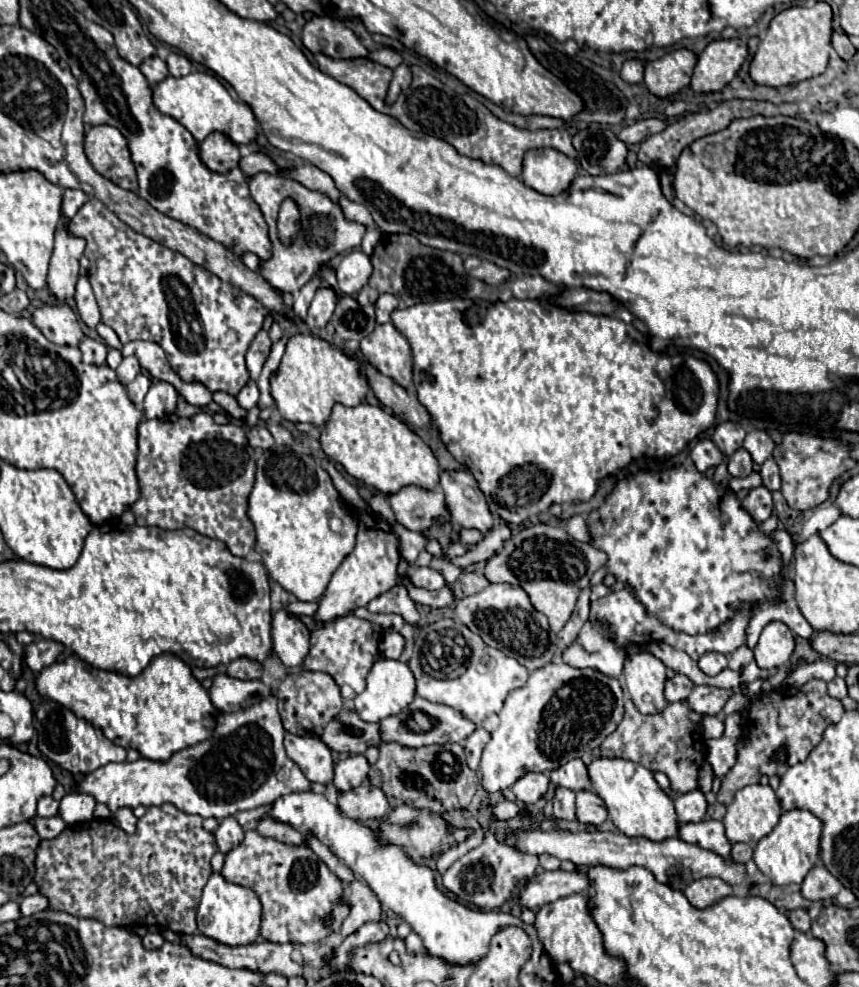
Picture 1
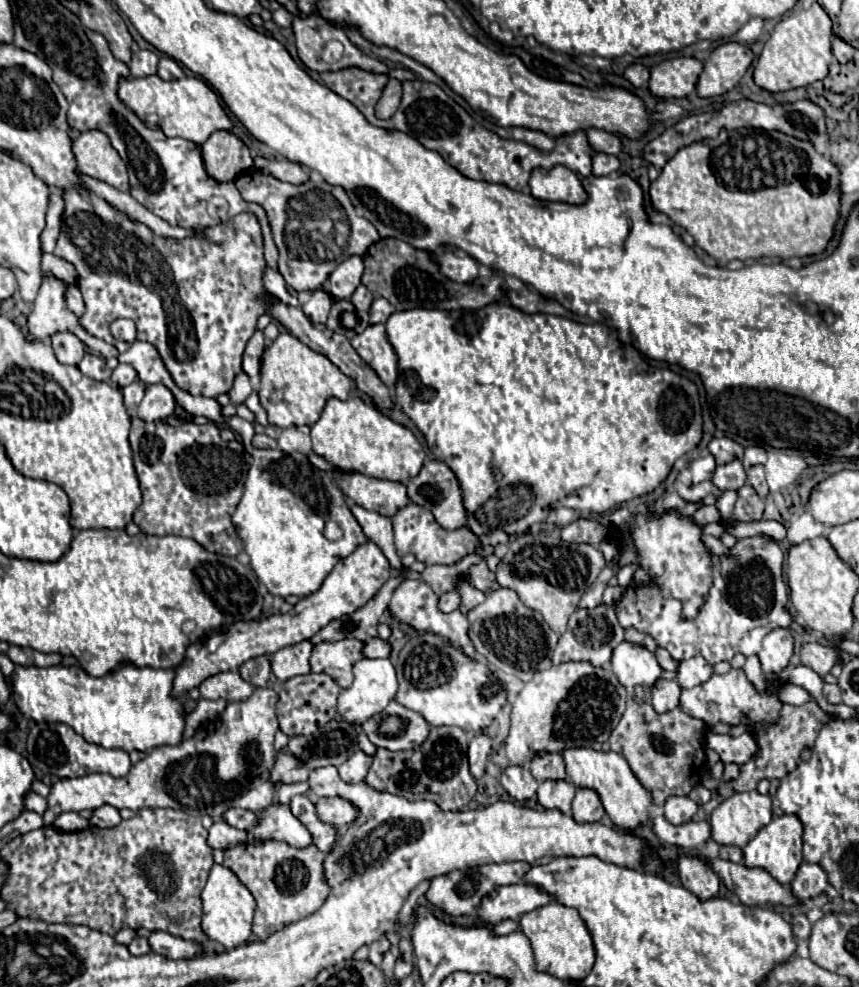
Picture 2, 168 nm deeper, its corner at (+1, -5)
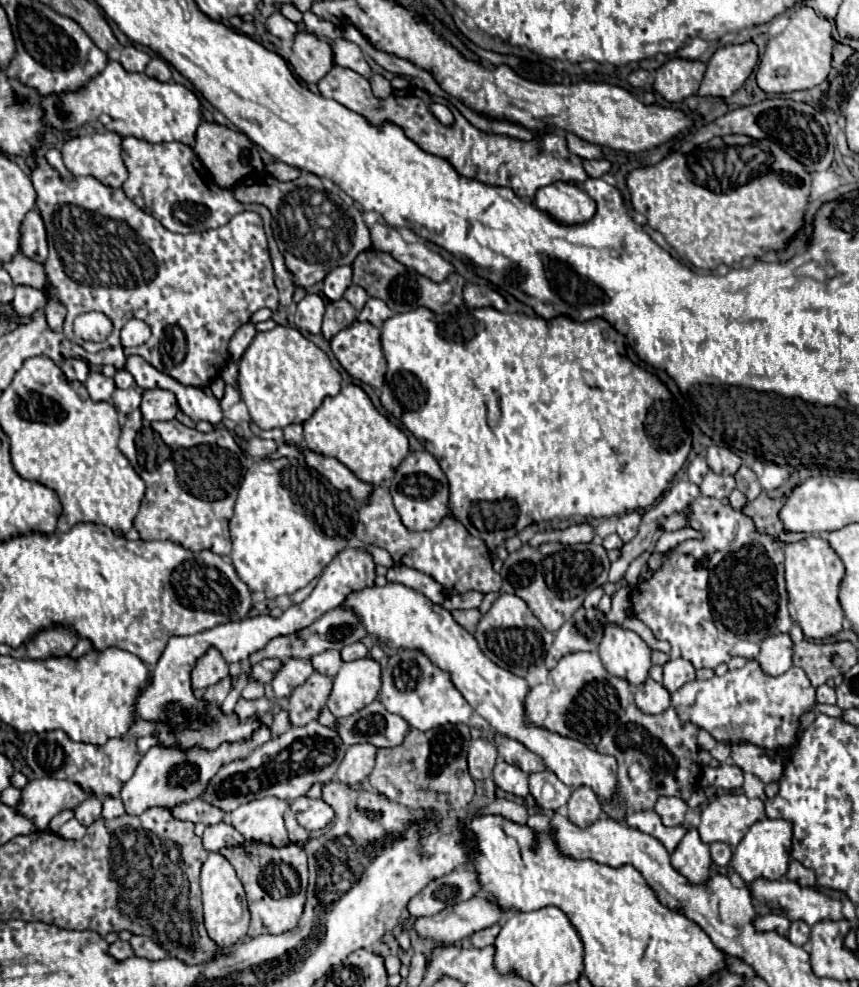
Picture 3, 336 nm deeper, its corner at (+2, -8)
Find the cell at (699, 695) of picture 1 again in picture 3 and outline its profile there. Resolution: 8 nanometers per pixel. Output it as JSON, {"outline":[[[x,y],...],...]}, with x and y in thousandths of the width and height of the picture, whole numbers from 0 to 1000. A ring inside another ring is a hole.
{"outline":[[[882,670],[841,686],[808,690],[782,702],[782,716],[794,730],[822,739],[836,753],[875,753],[889,759],[917,759],[929,751],[931,726],[948,718],[948,696],[931,676],[920,676],[908,686],[887,682]]]}

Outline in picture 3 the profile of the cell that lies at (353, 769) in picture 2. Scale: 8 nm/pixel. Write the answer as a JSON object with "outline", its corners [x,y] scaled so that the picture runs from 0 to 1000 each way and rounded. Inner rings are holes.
{"outline":[[[417,753],[405,757],[400,771],[393,777],[391,789],[398,793],[419,793],[428,789],[435,779],[438,757],[433,753]]]}

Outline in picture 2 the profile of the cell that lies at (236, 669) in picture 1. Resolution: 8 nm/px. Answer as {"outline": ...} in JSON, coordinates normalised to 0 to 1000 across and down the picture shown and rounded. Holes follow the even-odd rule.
{"outline":[[[302,665],[302,667],[292,667],[288,671],[283,671],[278,675],[278,683],[283,685],[283,689],[288,689],[292,695],[297,697],[306,697],[311,695],[313,683],[315,683],[315,671],[311,665]]]}

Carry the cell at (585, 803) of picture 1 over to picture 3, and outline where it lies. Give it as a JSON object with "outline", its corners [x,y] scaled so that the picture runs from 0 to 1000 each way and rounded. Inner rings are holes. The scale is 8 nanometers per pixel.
{"outline":[[[671,797],[661,812],[661,830],[673,838],[689,836],[701,824],[698,810],[687,797]]]}

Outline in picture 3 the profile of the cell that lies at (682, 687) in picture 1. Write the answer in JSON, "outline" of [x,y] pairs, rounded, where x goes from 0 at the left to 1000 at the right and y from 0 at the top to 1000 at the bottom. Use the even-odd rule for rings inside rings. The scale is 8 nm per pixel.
{"outline":[[[752,688],[752,692],[745,692],[740,696],[738,710],[747,722],[764,724],[780,716],[780,702],[773,698],[773,694],[768,694],[759,688]]]}

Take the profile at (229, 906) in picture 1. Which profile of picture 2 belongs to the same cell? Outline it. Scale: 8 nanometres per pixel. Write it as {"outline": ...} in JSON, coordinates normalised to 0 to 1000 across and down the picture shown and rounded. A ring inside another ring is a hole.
{"outline":[[[250,875],[243,883],[241,898],[234,904],[234,914],[236,914],[236,944],[241,946],[243,952],[255,954],[260,960],[269,963],[276,960],[278,956],[285,956],[292,948],[292,936],[295,936],[295,924],[297,924],[297,910],[292,904],[276,892],[276,888],[262,879]]]}

